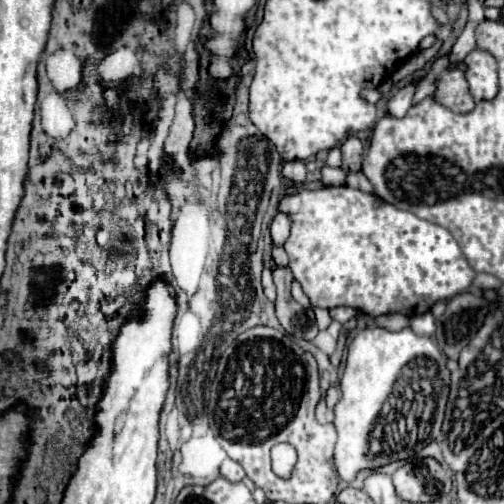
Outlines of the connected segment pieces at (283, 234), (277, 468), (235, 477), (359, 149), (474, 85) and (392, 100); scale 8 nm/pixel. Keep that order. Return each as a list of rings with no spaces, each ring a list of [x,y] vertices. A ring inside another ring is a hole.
[[[277,213],[277,217],[271,223],[271,239],[273,239],[273,245],[283,245],[287,241],[289,227],[291,227],[291,221],[287,219],[287,215]]]
[[[289,443],[275,445],[271,451],[271,459],[273,459],[273,471],[279,477],[287,479],[287,475],[291,475],[291,467],[295,465],[295,449]]]
[[[227,459],[223,465],[221,465],[221,477],[225,477],[227,481],[241,481],[243,477],[245,477],[245,471],[243,471],[243,467],[239,465],[239,463],[235,463],[235,461],[231,461],[231,459]]]
[[[347,137],[347,141],[341,145],[343,153],[343,165],[341,169],[347,171],[361,171],[361,161],[363,161],[363,145],[357,137]]]
[[[473,49],[467,57],[465,57],[465,77],[469,83],[469,91],[473,95],[475,101],[481,99],[493,99],[497,95],[497,67],[495,67],[495,59],[491,59],[491,55],[487,55],[485,51],[477,51]]]
[[[411,81],[409,85],[401,87],[399,91],[395,91],[395,93],[389,97],[389,101],[387,101],[387,111],[389,111],[389,115],[403,117],[403,115],[407,113],[407,109],[411,107],[411,101],[413,101],[415,87],[417,87],[417,81]]]

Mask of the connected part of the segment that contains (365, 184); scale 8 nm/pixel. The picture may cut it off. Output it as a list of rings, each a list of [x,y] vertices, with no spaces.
[[[347,173],[347,187],[359,189],[359,191],[369,193],[369,195],[375,195],[373,185],[367,181],[367,177],[363,173]]]

